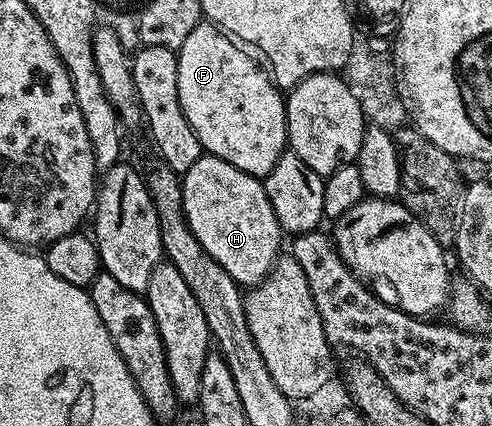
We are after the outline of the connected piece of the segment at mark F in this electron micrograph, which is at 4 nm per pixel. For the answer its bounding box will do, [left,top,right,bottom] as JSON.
[177,22,288,178]

